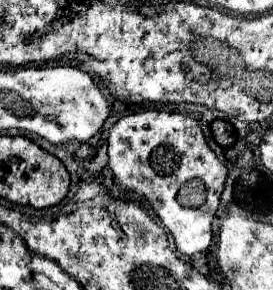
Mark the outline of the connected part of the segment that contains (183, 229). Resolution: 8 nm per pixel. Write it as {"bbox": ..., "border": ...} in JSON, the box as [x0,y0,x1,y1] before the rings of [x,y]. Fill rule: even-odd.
{"bbox":[108,110,226,256],"border":[[[156,110],[124,116],[110,128],[108,156],[116,182],[150,202],[156,216],[172,232],[178,252],[192,256],[208,250],[212,244],[212,220],[226,182],[226,166],[208,148],[196,120]],[[194,178],[204,180],[206,200],[198,208],[184,208],[176,202],[176,192],[184,182]]]}

